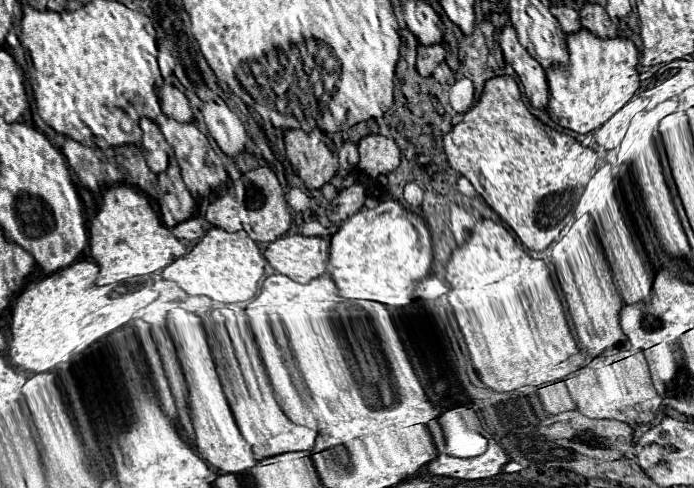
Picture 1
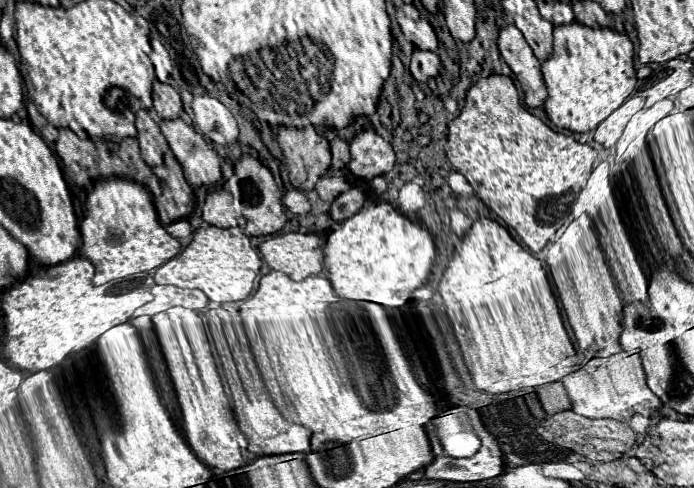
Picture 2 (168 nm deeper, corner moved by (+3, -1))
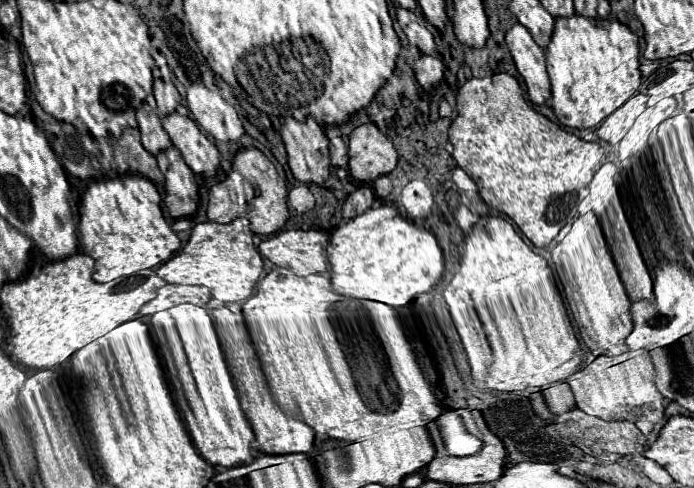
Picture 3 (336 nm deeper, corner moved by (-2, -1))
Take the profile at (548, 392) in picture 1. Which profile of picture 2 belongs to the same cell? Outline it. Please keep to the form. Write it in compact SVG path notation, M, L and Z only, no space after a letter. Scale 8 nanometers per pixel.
M552 382L552 384L538 386L536 394L538 394L540 404L546 410L546 414L556 414L556 412L568 410L572 406L562 382Z

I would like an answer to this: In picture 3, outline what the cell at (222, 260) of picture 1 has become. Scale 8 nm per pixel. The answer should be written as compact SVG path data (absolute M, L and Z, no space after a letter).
M235 218L231 224L197 224L191 230L189 242L157 268L157 276L161 276L165 282L207 286L213 298L221 302L247 300L253 294L261 272L263 258L253 244L253 232L249 230L249 222L245 218Z

